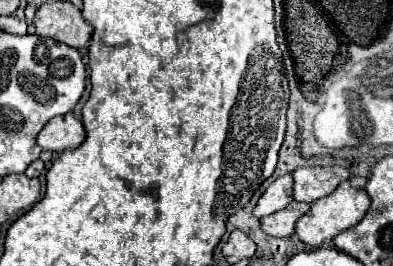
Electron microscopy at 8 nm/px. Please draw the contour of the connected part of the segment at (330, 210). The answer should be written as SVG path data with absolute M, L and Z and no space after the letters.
M343 181L331 195L327 195L327 197L323 197L323 199L317 199L317 201L311 203L309 213L305 213L305 217L301 217L301 219L297 221L295 233L297 233L297 237L299 237L303 243L307 243L307 245L311 245L311 247L321 247L321 245L329 243L329 241L331 241L335 235L339 235L341 231L345 231L345 229L357 225L357 223L365 217L369 205L371 205L371 199L369 199L369 195L367 195L363 189L351 187L349 181Z

